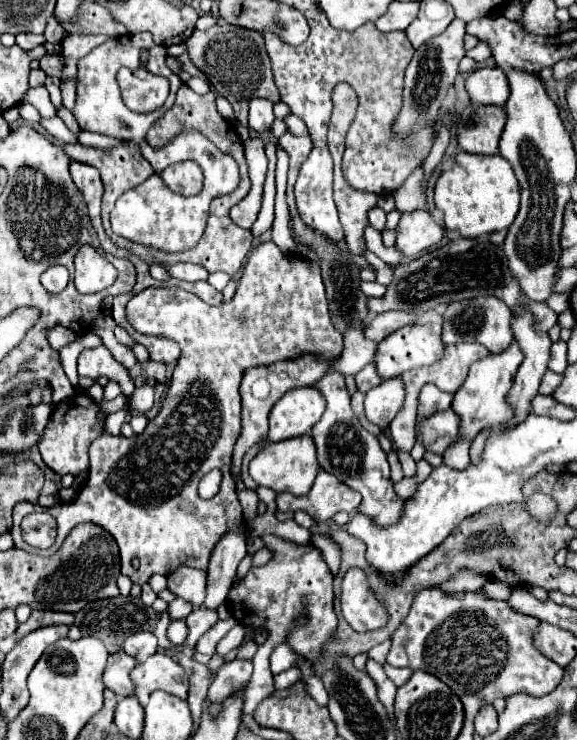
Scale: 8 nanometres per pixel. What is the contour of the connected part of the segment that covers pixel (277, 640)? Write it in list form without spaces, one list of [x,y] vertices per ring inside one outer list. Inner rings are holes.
[[[263,535],[261,539],[265,547],[275,553],[273,559],[265,567],[251,567],[243,583],[228,593],[232,615],[238,623],[242,619],[245,627],[267,631],[267,641],[259,645],[253,657],[253,675],[243,693],[243,711],[247,713],[253,713],[255,707],[275,691],[269,655],[277,645],[287,643],[295,651],[307,651],[307,659],[317,663],[323,655],[323,647],[337,631],[337,615],[333,611],[333,575],[321,551],[313,545],[297,545],[277,535]],[[297,619],[303,619],[305,623],[299,623]]]

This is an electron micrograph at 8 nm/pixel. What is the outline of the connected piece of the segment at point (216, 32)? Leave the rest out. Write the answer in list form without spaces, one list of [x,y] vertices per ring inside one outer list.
[[[221,21],[207,31],[195,31],[185,45],[193,65],[209,79],[213,89],[231,103],[241,125],[247,127],[247,105],[253,97],[265,97],[273,103],[279,101],[279,91],[275,87],[275,81],[271,79],[271,65],[261,33],[233,27]]]

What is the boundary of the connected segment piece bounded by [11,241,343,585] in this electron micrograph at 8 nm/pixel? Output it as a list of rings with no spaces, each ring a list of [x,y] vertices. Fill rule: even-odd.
[[[273,241],[261,243],[253,249],[243,269],[243,277],[239,281],[237,293],[229,303],[211,307],[203,303],[197,295],[191,295],[189,291],[183,291],[183,289],[145,289],[127,303],[127,321],[133,325],[137,333],[155,335],[155,337],[165,335],[167,339],[175,339],[175,343],[181,347],[181,357],[175,365],[167,399],[163,401],[163,407],[157,413],[157,429],[155,429],[155,419],[149,421],[149,425],[141,435],[133,435],[133,437],[111,435],[103,429],[101,435],[89,445],[89,475],[81,485],[77,497],[69,503],[57,503],[51,509],[43,509],[41,505],[33,505],[33,503],[17,503],[13,507],[11,535],[17,549],[39,553],[39,555],[53,555],[57,553],[57,549],[61,547],[61,543],[65,541],[65,537],[75,525],[85,521],[99,523],[115,537],[119,545],[121,573],[127,575],[133,583],[143,585],[151,575],[155,573],[167,575],[181,565],[207,571],[209,557],[217,541],[227,531],[231,529],[237,531],[241,525],[245,525],[243,511],[235,493],[235,481],[229,473],[233,447],[241,431],[239,383],[241,383],[243,371],[249,369],[251,365],[271,365],[275,361],[295,359],[305,351],[317,353],[323,359],[339,357],[343,351],[343,335],[331,325],[331,315],[329,315],[329,305],[327,305],[319,265],[313,261],[287,257]],[[211,469],[219,469],[223,473],[223,483],[219,493],[213,499],[205,501],[197,495],[197,485],[201,477]],[[33,511],[51,513],[59,525],[57,541],[51,549],[45,549],[45,551],[35,549],[23,543],[19,535],[21,519]],[[135,557],[141,563],[139,569],[133,569],[131,565]]]

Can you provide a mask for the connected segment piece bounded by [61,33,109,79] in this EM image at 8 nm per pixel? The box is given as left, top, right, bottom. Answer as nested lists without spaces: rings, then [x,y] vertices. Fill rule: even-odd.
[[[67,33],[67,37],[61,41],[61,47],[63,47],[63,55],[67,59],[67,65],[65,65],[65,73],[63,73],[63,79],[67,77],[73,77],[75,71],[77,71],[77,61],[81,57],[87,55],[87,51],[91,51],[93,47],[105,43],[109,37],[105,35],[81,35],[81,33]]]

